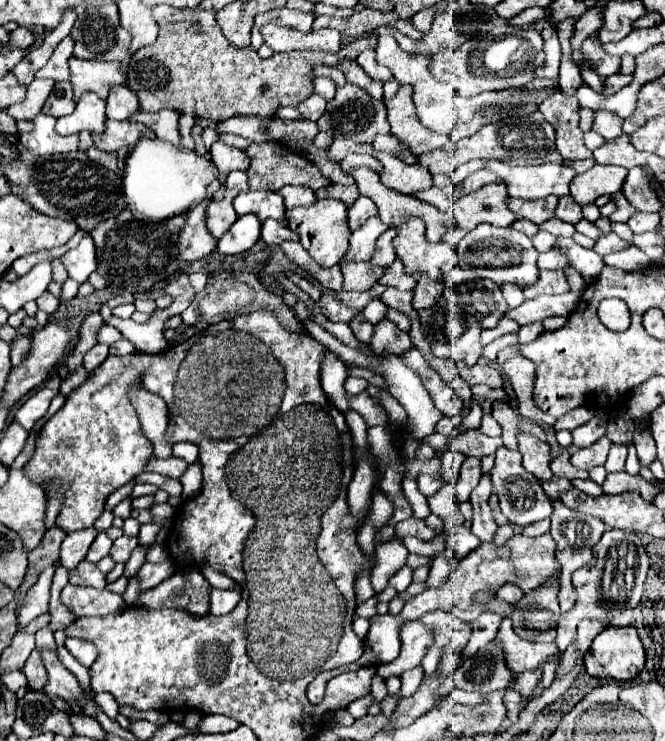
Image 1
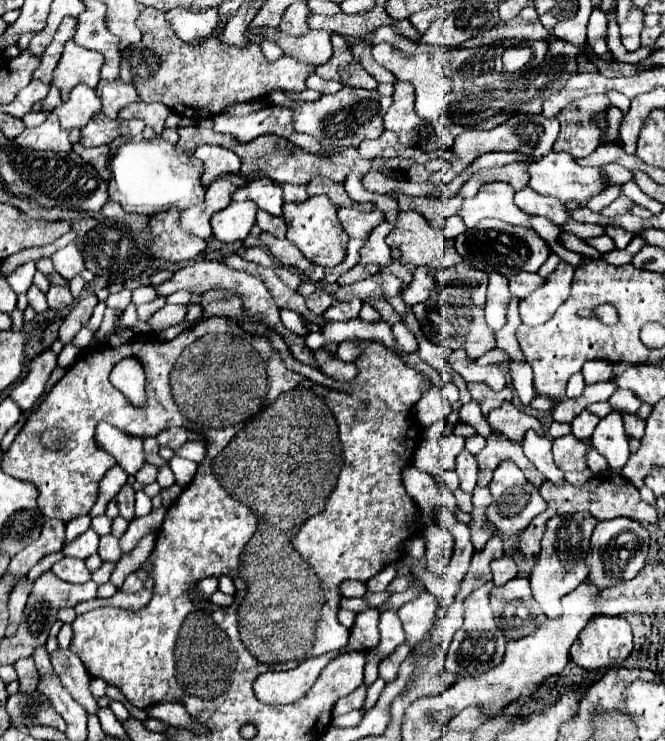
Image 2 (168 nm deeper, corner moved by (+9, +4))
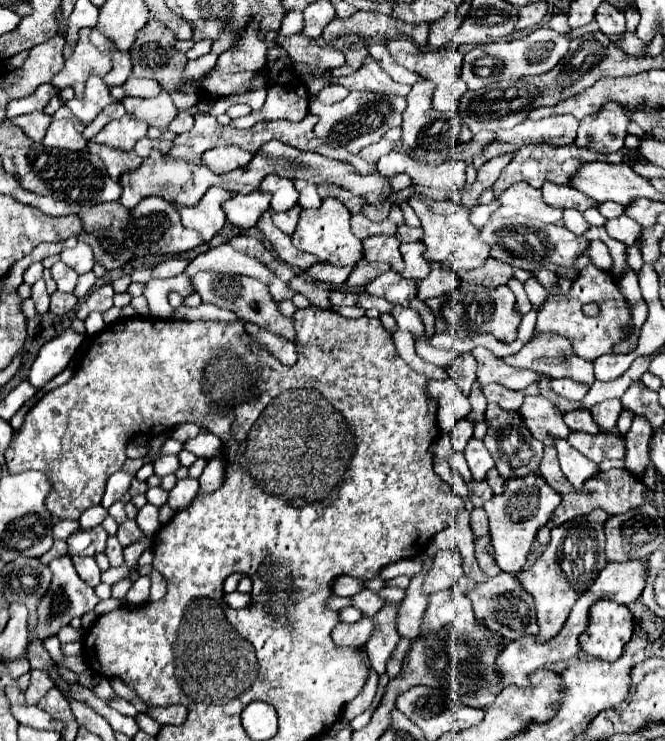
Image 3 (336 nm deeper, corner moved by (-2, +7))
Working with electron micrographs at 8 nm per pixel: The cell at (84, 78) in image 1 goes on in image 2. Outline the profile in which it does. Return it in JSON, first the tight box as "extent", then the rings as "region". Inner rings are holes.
{"extent":[52,40,104,100],"region":[[[74,40],[66,42],[64,54],[52,74],[52,86],[56,86],[62,92],[62,100],[68,100],[68,92],[78,84],[84,82],[90,88],[96,88],[100,80],[100,68],[104,64],[104,58],[100,52],[86,50],[78,46]]]}

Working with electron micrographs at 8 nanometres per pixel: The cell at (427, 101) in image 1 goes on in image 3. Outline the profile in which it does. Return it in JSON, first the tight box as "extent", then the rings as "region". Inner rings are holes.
{"extent":[389,37,467,113],"region":[[[399,37],[399,39],[391,39],[389,41],[389,53],[393,55],[393,59],[397,63],[401,63],[401,59],[403,59],[403,65],[407,69],[411,69],[417,75],[421,75],[423,79],[431,79],[435,83],[433,107],[437,111],[441,111],[441,113],[457,113],[457,103],[459,103],[461,95],[467,91],[467,85],[461,79],[461,61],[463,61],[463,55],[457,49],[453,49],[453,47],[447,47],[447,49],[429,49],[429,51],[415,51],[415,49],[411,51],[411,47],[417,47],[417,45],[409,37]],[[401,47],[405,47],[403,57],[401,57]]]}

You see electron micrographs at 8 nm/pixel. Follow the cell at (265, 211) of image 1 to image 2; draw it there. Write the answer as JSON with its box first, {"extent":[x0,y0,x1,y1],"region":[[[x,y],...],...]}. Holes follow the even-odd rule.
{"extent":[232,178,282,216],"region":[[[256,178],[252,182],[248,182],[246,186],[238,188],[232,194],[232,200],[252,200],[258,204],[260,210],[280,216],[282,214],[282,188],[270,180],[270,178]]]}

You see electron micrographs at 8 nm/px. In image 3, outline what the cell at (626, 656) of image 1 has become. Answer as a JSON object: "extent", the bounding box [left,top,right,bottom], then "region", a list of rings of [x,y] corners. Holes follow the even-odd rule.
{"extent":[579,601,635,661],"region":[[[597,601],[589,611],[589,627],[579,637],[579,645],[587,655],[603,661],[615,661],[623,655],[635,621],[625,605],[615,601]]]}

